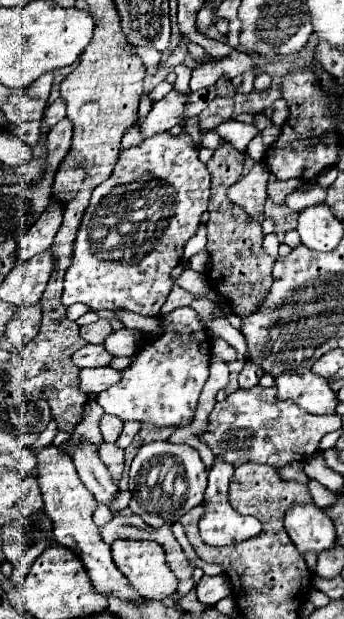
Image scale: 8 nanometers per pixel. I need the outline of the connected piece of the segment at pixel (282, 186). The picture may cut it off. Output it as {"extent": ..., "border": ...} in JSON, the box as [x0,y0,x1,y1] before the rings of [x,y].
{"extent":[268,174,300,204],"border":[[[270,174],[268,180],[268,196],[276,202],[276,204],[284,204],[286,194],[290,194],[292,190],[296,190],[300,186],[298,178],[288,178],[288,180],[278,180],[274,174]]]}

